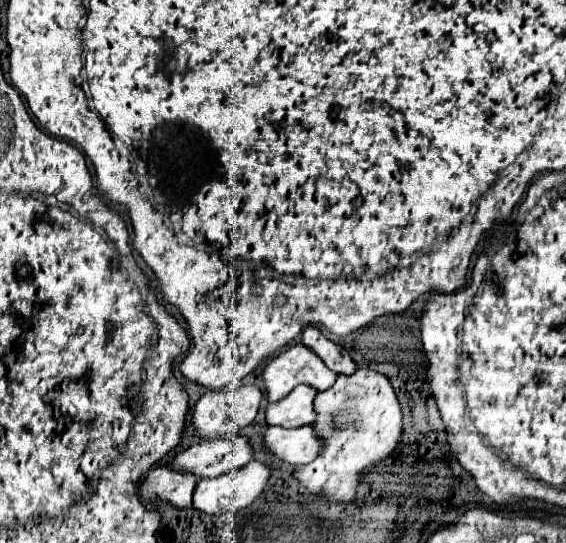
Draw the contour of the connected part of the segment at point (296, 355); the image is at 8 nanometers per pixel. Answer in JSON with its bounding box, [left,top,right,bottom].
[263,344,337,402]

